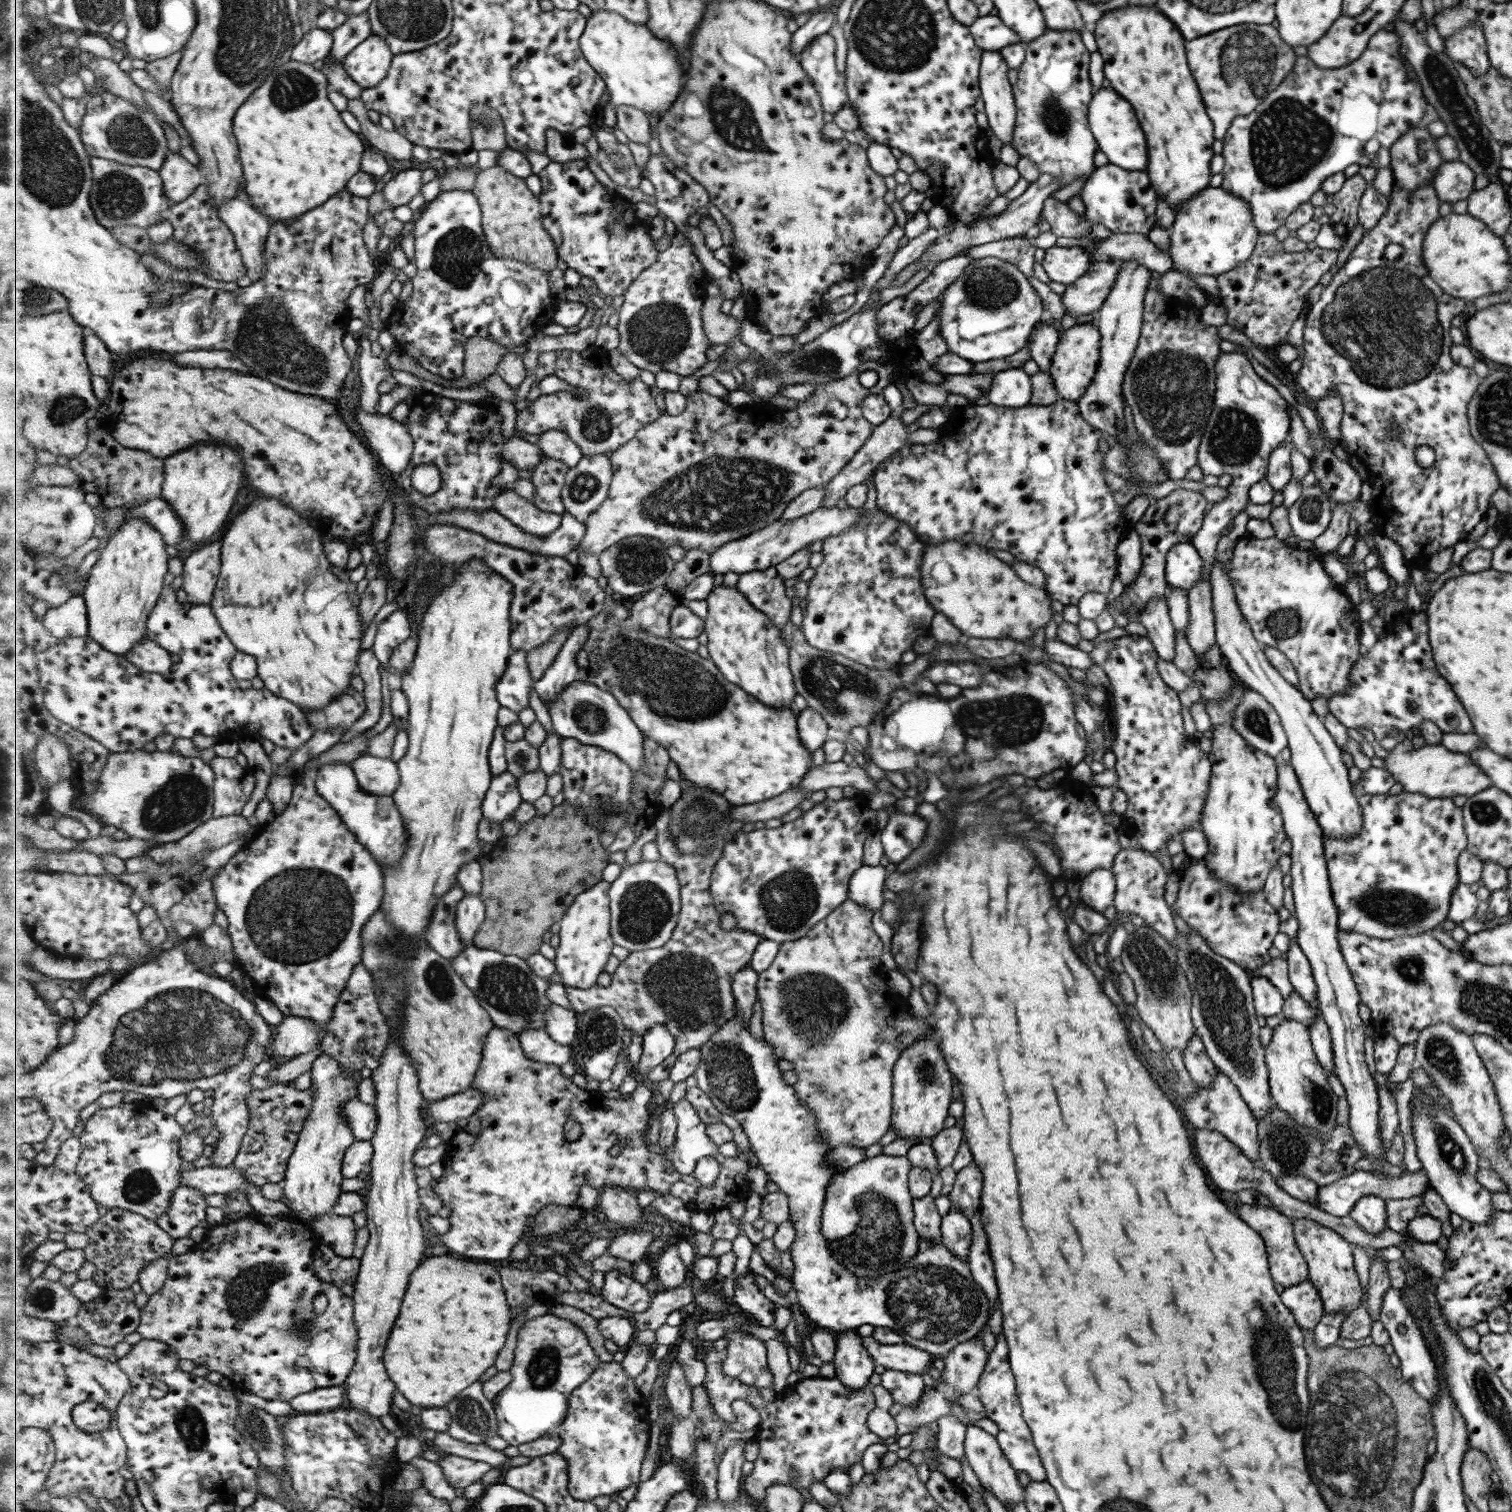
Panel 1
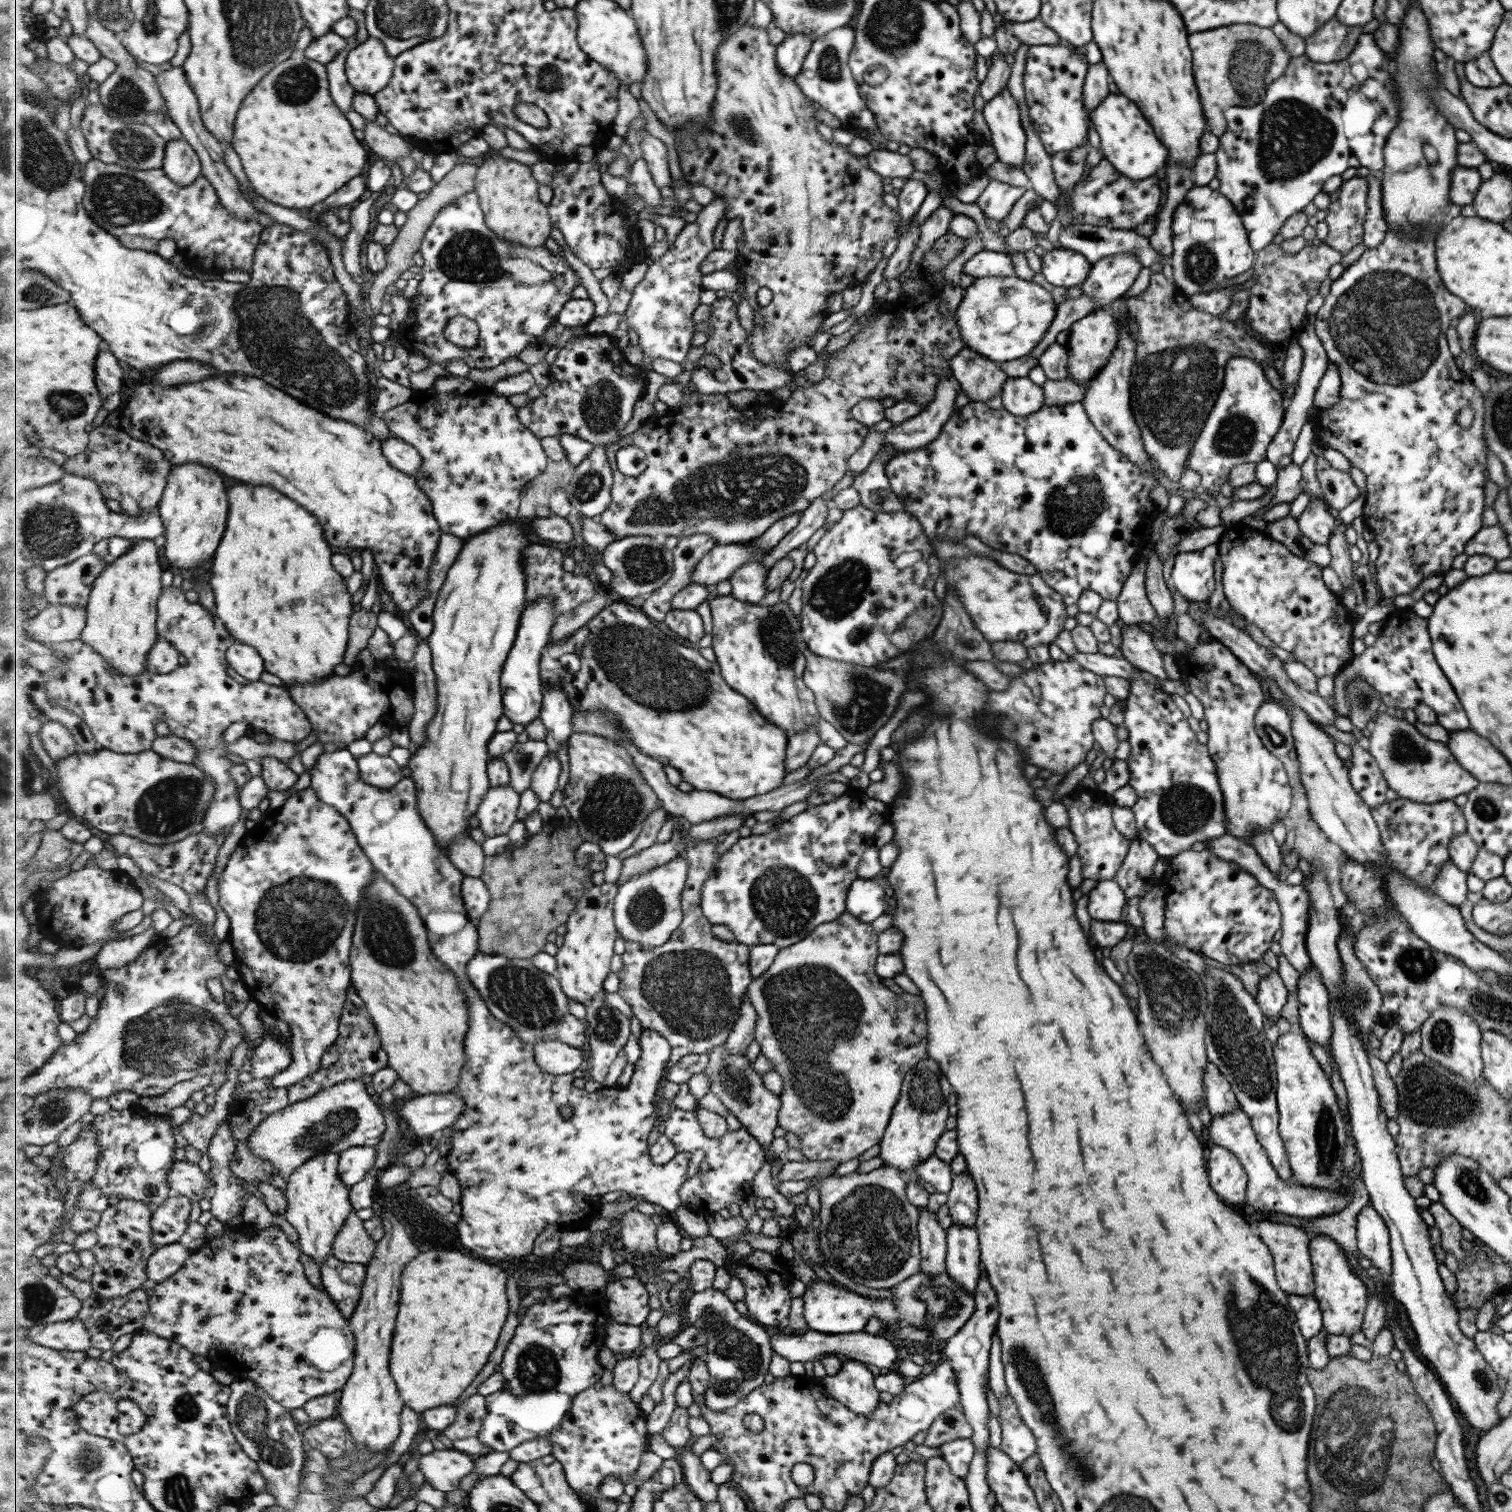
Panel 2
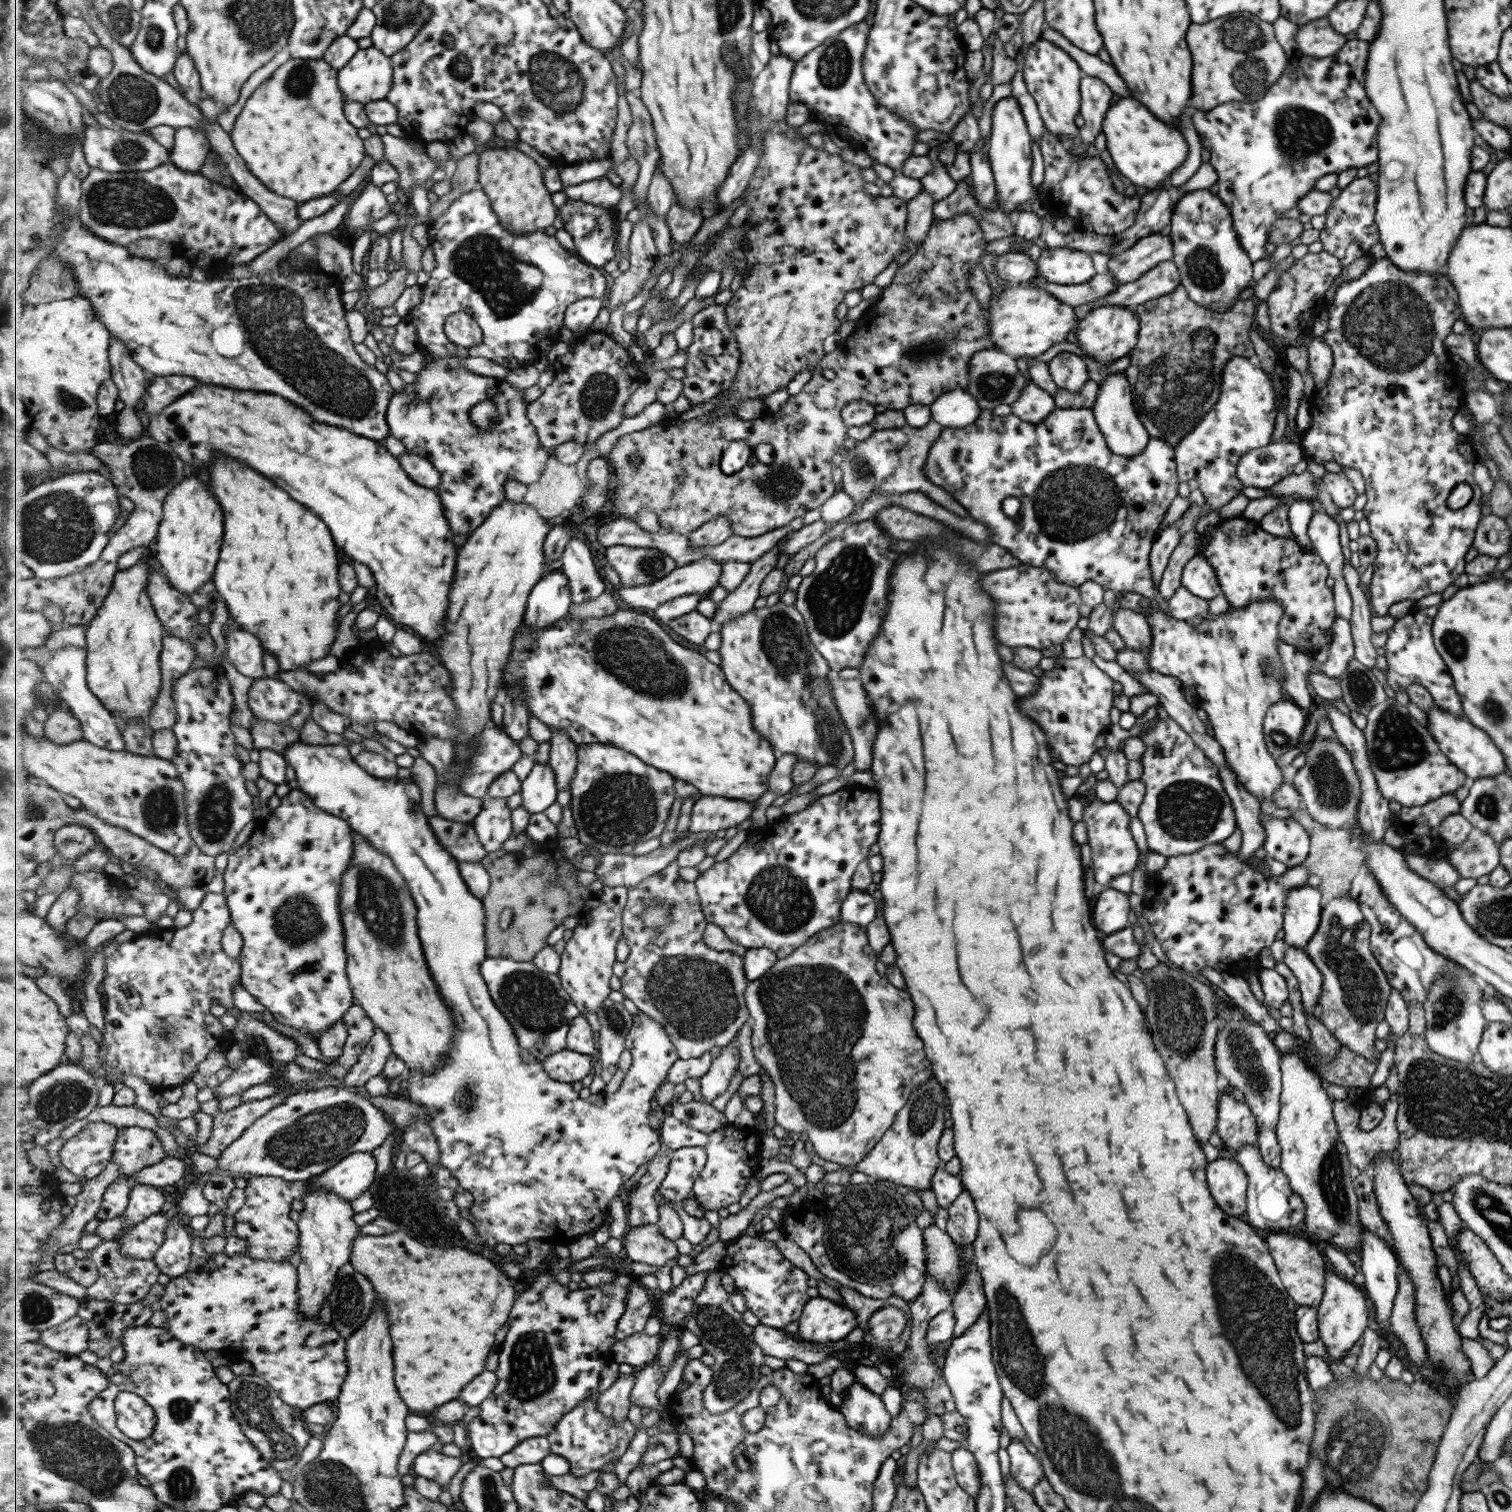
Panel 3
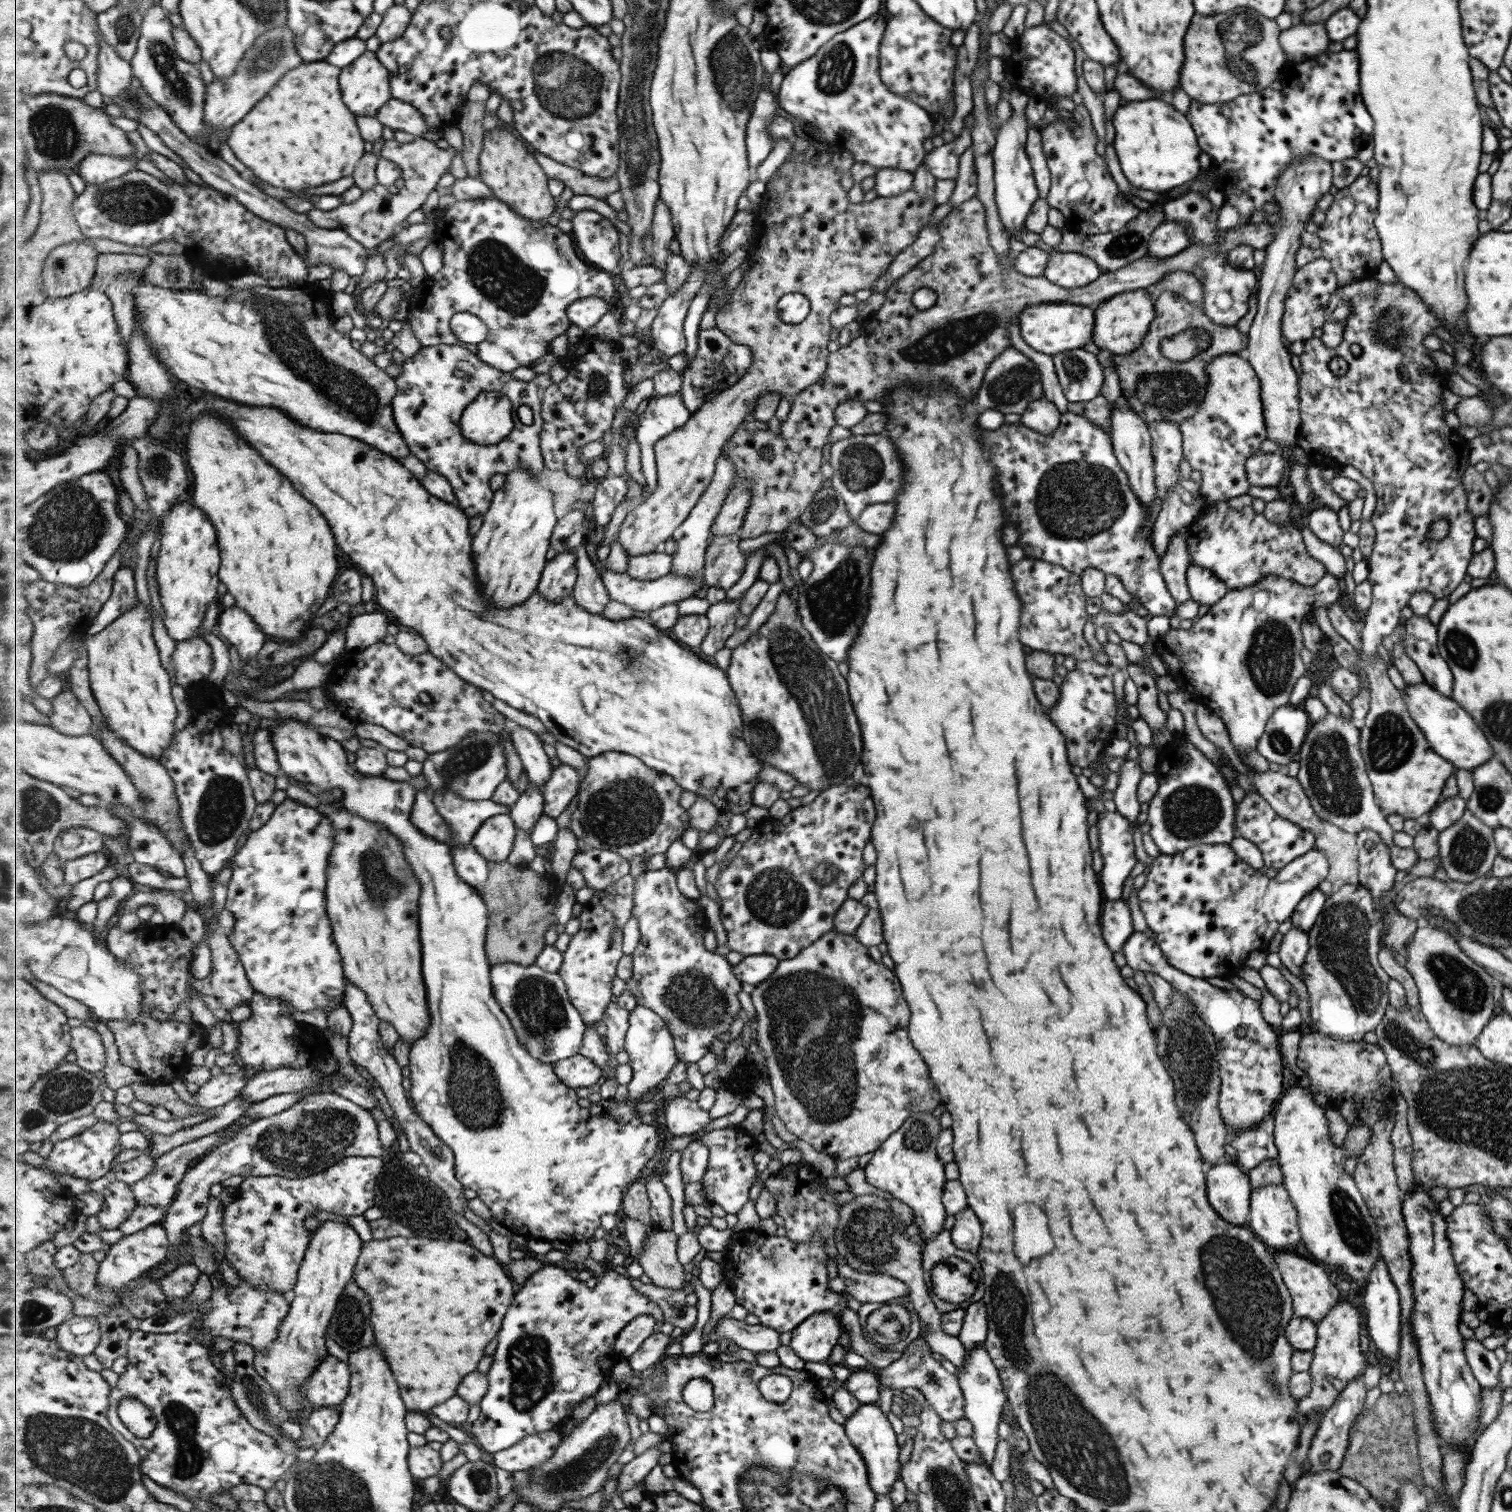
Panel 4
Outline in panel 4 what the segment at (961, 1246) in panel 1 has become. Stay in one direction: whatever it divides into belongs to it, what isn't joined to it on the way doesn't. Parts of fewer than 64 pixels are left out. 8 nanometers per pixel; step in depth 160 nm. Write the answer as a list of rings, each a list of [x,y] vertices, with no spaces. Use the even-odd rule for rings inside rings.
[[[982,1299],[976,1303],[970,1301],[964,1306],[965,1316],[961,1330],[956,1334],[957,1340],[961,1341],[964,1349],[968,1351],[971,1347],[978,1345],[985,1340],[987,1333],[986,1308]]]

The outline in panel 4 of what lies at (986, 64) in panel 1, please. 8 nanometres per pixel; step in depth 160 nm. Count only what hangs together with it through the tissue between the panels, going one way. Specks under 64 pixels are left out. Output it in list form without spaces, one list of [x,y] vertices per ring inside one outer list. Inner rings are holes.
[[[1011,88],[1009,91],[1008,103],[1011,107],[1009,120],[1000,123],[994,139],[991,156],[994,182],[994,201],[999,215],[999,220],[1003,224],[1005,232],[1009,236],[1016,237],[1025,230],[1025,217],[1028,215],[1030,206],[1038,199],[1037,187],[1034,183],[1034,174],[1030,167],[1027,154],[1025,154],[1025,143],[1027,138],[1028,125],[1023,113],[1027,104],[1028,96],[1019,89]]]

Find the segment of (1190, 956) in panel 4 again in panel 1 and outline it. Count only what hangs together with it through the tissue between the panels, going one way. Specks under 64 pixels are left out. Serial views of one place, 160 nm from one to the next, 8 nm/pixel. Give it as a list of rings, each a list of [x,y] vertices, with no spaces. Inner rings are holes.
[[[1191,857],[1178,874],[1183,878],[1179,881],[1173,910],[1206,940],[1213,952],[1246,970],[1255,970],[1270,960],[1267,952],[1280,923],[1277,909],[1265,900],[1262,890],[1236,894],[1232,886],[1216,880],[1208,872],[1201,858]]]

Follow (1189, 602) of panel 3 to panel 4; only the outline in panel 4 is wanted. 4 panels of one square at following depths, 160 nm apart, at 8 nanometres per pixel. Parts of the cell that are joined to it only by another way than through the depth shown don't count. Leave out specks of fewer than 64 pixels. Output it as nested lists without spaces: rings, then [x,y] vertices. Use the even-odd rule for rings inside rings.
[[[1184,530],[1170,537],[1172,539],[1169,541],[1165,554],[1161,554],[1158,567],[1170,597],[1178,604],[1183,604],[1185,600],[1190,599],[1185,571],[1191,559],[1186,549]]]

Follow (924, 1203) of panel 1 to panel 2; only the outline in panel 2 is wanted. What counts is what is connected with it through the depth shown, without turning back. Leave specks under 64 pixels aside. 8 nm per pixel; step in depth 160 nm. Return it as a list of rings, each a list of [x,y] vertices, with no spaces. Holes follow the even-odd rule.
[[[919,1208],[917,1222],[917,1241],[921,1256],[920,1270],[929,1273],[932,1277],[945,1273],[944,1258],[946,1254],[946,1241],[944,1230],[939,1226],[933,1212],[927,1208]]]

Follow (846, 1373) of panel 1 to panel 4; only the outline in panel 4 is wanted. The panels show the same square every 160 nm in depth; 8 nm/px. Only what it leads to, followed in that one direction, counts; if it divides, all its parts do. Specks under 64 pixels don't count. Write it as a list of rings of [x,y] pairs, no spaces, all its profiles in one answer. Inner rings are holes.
[[[860,1404],[851,1416],[844,1420],[843,1428],[849,1442],[859,1451],[859,1456],[867,1469],[868,1483],[871,1490],[877,1495],[887,1495],[891,1485],[899,1473],[901,1465],[898,1462],[900,1446],[895,1441],[895,1433],[891,1424],[881,1412],[878,1404]]]

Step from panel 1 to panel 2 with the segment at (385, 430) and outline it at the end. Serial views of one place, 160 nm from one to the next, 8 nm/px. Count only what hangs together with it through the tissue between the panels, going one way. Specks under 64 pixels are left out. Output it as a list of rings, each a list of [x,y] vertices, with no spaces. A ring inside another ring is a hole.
[[[395,433],[381,441],[384,455],[395,468],[414,477],[420,473],[424,460],[416,446],[399,438]]]

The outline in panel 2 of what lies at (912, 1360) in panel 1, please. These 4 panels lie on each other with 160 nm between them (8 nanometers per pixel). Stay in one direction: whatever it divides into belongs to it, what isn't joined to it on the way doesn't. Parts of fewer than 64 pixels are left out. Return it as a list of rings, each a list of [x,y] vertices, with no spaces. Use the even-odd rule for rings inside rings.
[[[807,1331],[801,1335],[795,1333],[777,1333],[772,1334],[773,1352],[780,1354],[789,1362],[812,1362],[818,1360],[823,1355],[833,1355],[841,1361],[853,1359],[856,1361],[873,1364],[877,1368],[893,1369],[897,1360],[897,1352],[893,1344],[889,1343],[884,1337],[860,1332],[851,1332],[843,1334],[825,1334],[816,1331]]]

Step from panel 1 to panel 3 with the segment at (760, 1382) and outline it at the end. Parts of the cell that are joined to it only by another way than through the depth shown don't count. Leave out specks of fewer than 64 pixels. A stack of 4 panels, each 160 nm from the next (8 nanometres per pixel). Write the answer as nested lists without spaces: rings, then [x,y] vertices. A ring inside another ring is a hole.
[[[714,1269],[710,1271],[710,1277],[707,1279],[701,1294],[695,1299],[693,1311],[690,1312],[690,1316],[683,1325],[684,1328],[700,1338],[700,1344],[705,1347],[706,1353],[715,1358],[715,1362],[711,1366],[713,1371],[712,1383],[706,1388],[703,1395],[704,1405],[713,1414],[727,1412],[734,1408],[734,1406],[744,1402],[759,1384],[762,1377],[761,1366],[766,1364],[766,1354],[763,1352],[762,1346],[754,1342],[754,1327],[747,1326],[743,1322],[743,1314],[737,1311],[731,1302],[729,1292],[721,1284],[720,1270]]]

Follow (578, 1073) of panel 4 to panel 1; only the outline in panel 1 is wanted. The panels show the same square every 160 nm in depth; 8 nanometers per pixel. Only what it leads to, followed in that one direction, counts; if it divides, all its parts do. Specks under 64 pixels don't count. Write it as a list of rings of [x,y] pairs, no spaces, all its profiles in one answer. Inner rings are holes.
[[[546,1027],[524,1030],[519,1037],[524,1051],[537,1062],[556,1064],[560,1068],[573,1056],[571,1047],[553,1040]]]

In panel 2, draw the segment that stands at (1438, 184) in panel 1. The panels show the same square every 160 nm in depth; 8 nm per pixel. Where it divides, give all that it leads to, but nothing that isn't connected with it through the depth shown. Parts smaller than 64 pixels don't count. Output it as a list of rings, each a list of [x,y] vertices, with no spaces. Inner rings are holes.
[[[1455,165],[1450,172],[1448,199],[1461,207],[1471,204],[1481,183],[1481,176],[1476,168]]]

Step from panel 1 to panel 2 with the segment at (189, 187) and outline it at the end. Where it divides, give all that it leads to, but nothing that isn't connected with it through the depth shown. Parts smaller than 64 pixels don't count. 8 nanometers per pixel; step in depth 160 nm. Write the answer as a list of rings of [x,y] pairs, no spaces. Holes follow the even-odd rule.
[[[185,138],[168,143],[164,169],[181,186],[189,186],[202,176],[202,160]]]

